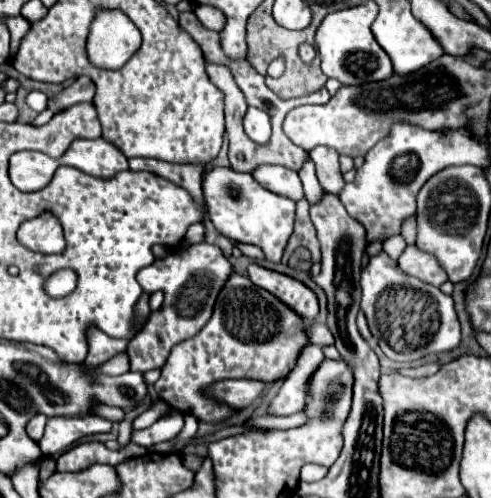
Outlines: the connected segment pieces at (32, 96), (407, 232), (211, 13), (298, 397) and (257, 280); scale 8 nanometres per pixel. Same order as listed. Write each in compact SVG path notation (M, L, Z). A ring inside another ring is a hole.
M31 90L31 92L27 94L27 104L29 104L35 112L41 112L41 110L47 108L47 96L45 96L43 92L39 92L39 90Z
M415 215L409 217L403 222L401 235L405 239L407 245L415 244L417 235L417 222Z
M195 8L195 16L201 20L201 24L209 30L219 32L225 26L225 16L221 16L221 12L217 12L215 8Z
M309 344L309 348L305 348L305 352L301 352L301 360L297 360L293 374L289 374L285 378L279 394L273 398L273 402L269 406L269 414L289 416L289 414L301 412L305 408L309 378L323 360L325 360L323 350L315 344Z
M249 264L249 278L253 284L277 294L279 300L289 304L289 308L293 308L307 320L313 320L319 314L317 294L297 278L291 278L275 270L267 270L259 264Z

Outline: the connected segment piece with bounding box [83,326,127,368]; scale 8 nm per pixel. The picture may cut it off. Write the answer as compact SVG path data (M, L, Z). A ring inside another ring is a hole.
M89 326L89 336L91 336L91 350L87 354L87 360L83 362L83 366L97 366L107 362L109 358L113 358L115 354L123 352L127 342L125 340L115 340L109 338L105 332L101 332L97 326Z

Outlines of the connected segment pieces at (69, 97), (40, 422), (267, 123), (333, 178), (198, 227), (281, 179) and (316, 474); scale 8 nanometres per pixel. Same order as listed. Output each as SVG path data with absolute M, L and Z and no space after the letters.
M79 76L69 88L65 88L63 92L51 96L49 100L49 106L53 112L61 112L73 104L79 104L79 102L91 102L95 96L95 84L91 78L87 76Z
M35 414L29 422L27 422L27 434L39 442L39 438L43 436L43 428L45 428L47 418L43 414Z
M249 108L245 118L243 118L243 126L245 126L245 134L257 142L257 144L269 144L271 138L271 120L269 114L265 114L259 108Z
M317 146L309 152L309 156L317 166L317 178L325 192L339 194L345 186L345 180L339 170L339 154L333 152L333 148L329 146Z
M202 223L191 225L185 235L185 240L193 245L205 241L206 229Z
M261 166L257 168L257 172L253 172L253 178L267 190L285 196L293 202L305 198L303 194L303 186L301 180L297 176L297 172L283 168L283 166Z
M305 464L303 470L301 470L301 480L303 482L317 482L317 480L321 480L321 466Z

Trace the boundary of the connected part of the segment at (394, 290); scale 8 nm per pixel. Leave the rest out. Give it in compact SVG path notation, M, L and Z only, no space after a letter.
M383 250L377 256L371 256L369 264L361 270L361 288L361 310L367 316L371 334L379 342L385 342L385 348L381 350L387 358L395 362L413 362L427 354L449 352L459 346L461 326L453 298L439 288L401 272L397 262Z

